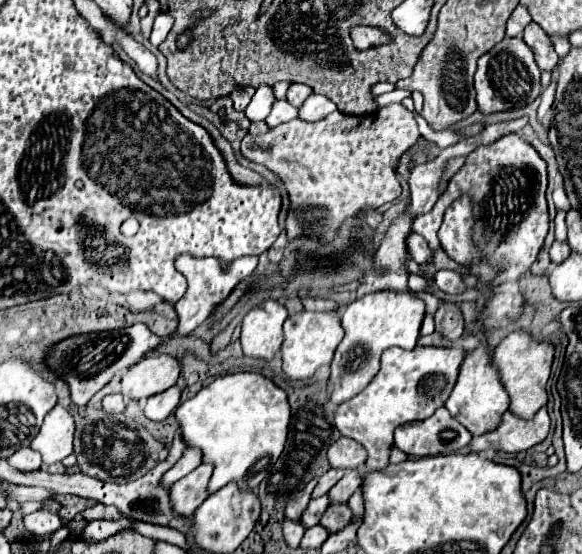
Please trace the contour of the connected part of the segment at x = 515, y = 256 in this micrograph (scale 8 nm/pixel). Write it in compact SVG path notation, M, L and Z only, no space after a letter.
M504 134L496 142L470 152L466 164L448 182L446 192L438 198L432 212L416 216L416 220L412 222L412 230L428 242L434 254L430 262L420 264L422 274L434 276L434 272L448 268L460 272L462 276L468 276L470 268L464 264L456 264L452 258L448 258L438 240L438 228L442 224L446 208L454 200L468 196L472 202L474 220L478 220L472 228L472 240L480 248L482 258L492 268L496 268L496 276L490 282L494 282L494 286L516 282L526 270L530 270L548 232L548 208L544 196L546 184L546 162L520 134Z

